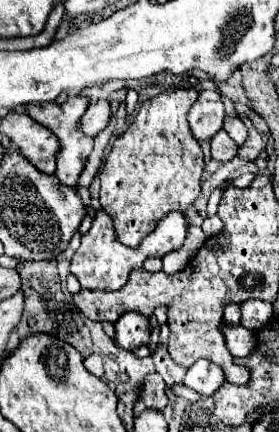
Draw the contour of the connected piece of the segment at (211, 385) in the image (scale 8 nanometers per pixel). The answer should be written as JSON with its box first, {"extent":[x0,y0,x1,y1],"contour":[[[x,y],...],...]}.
{"extent":[182,359,224,395],"contour":[[[198,359],[184,375],[182,385],[194,389],[200,395],[214,395],[214,391],[224,383],[222,369],[206,359]]]}

